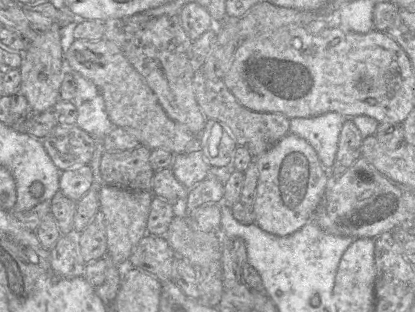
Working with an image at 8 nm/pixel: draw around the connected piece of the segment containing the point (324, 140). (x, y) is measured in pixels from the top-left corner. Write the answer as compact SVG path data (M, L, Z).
M337 112L316 117L290 119L289 133L306 140L316 151L326 170L334 164L339 136L347 118Z

